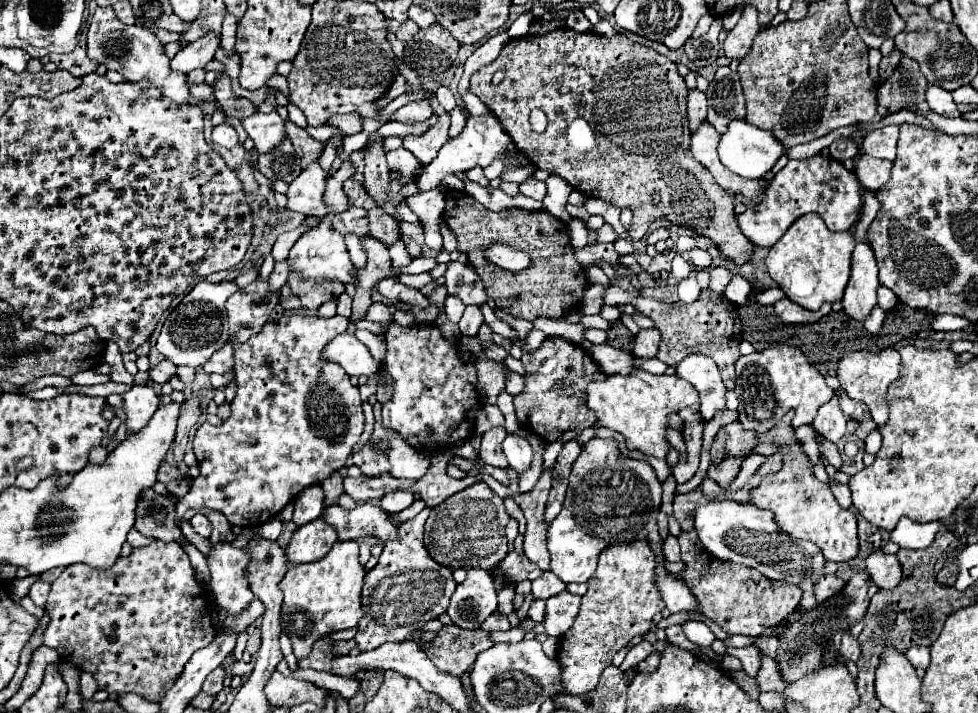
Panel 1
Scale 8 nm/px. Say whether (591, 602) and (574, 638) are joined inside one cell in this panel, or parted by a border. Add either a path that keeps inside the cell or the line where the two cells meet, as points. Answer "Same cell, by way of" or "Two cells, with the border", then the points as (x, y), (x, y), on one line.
Same cell, by way of (584, 612)

